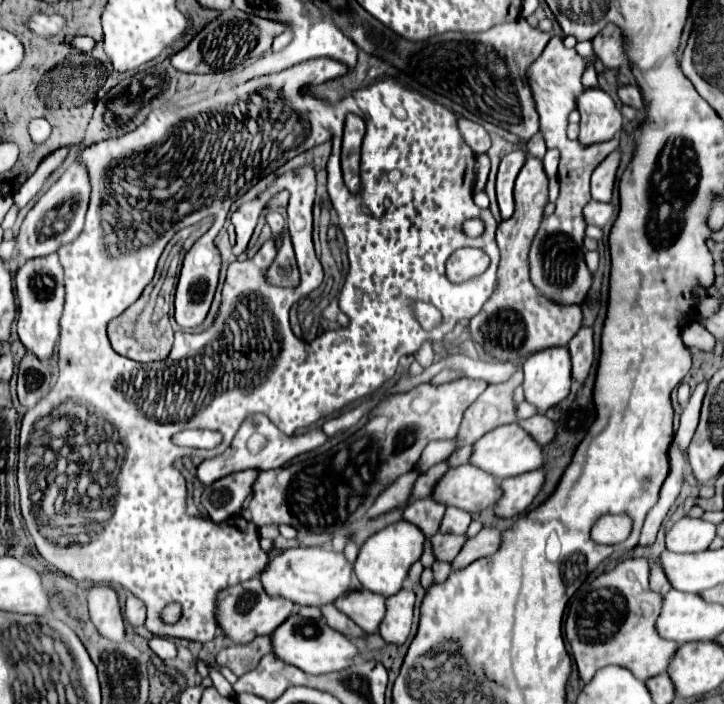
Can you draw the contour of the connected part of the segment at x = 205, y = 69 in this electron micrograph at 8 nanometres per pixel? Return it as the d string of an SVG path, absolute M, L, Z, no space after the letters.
M228 8L216 20L212 20L202 32L198 32L184 50L174 54L170 62L176 70L188 74L214 74L214 72L232 70L238 64L246 62L248 58L258 58L266 50L270 50L274 36L282 34L284 30L286 28L280 22L264 20L258 16L246 16L242 10Z

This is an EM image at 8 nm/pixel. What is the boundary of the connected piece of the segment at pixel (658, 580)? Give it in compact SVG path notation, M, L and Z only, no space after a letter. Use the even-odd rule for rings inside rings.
M652 562L650 566L650 588L660 594L666 594L672 588L672 584L668 582L668 576L664 574L664 568L658 562Z

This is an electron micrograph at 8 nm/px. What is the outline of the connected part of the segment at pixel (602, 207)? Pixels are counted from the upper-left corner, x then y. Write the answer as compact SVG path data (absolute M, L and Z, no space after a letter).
M588 202L586 208L584 208L584 220L586 224L592 224L592 226L600 226L604 228L614 216L614 206L612 204L602 204L602 202Z

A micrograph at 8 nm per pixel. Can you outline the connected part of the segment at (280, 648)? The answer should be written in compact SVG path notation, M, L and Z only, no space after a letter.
M292 614L274 630L272 646L280 660L304 670L306 674L330 674L346 670L358 656L358 648L348 636L338 634L338 630L332 630L324 620L308 620L298 614Z

